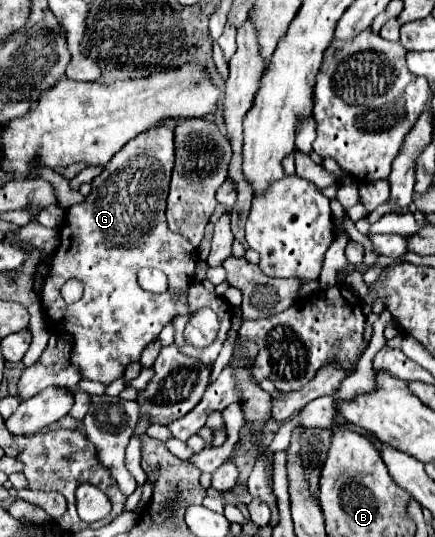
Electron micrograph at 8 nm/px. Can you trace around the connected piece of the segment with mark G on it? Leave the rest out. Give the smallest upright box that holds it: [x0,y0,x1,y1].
[41,127,197,385]

